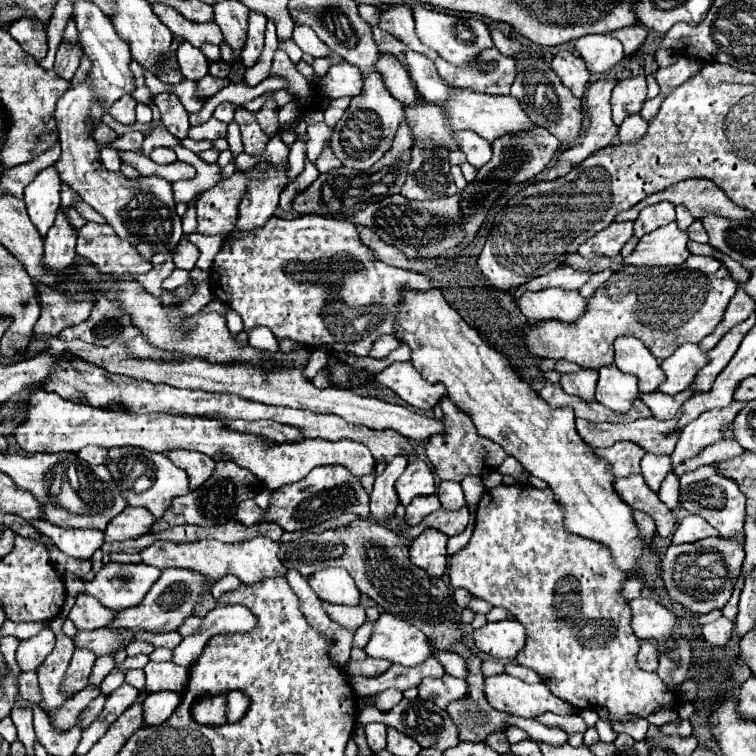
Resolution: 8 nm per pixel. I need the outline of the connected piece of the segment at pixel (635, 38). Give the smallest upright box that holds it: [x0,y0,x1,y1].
[611,24,647,56]

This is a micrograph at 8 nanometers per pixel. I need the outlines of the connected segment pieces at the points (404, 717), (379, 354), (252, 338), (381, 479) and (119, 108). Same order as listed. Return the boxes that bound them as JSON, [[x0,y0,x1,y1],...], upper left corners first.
[[357,698,459,752],[371,336,401,360],[248,326,278,352],[371,456,407,522],[109,94,137,124]]

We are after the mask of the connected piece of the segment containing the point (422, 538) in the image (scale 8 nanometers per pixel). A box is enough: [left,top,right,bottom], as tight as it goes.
[409,528,449,576]

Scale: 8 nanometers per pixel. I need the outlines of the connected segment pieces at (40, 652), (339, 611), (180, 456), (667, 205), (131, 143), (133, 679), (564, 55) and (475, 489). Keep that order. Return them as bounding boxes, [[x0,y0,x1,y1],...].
[[17,628,53,672],[323,602,367,630],[167,450,215,488],[635,202,675,238],[98,131,144,154],[125,670,145,690],[553,52,589,98],[461,474,485,510]]

